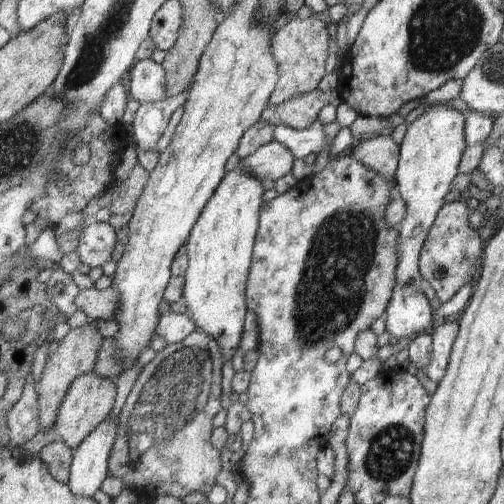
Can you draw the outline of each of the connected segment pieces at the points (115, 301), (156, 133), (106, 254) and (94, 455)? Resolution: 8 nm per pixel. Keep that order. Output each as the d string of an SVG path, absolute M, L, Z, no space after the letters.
M112 285L104 290L91 287L79 293L76 305L78 310L83 311L93 320L115 319L120 308L120 292Z
M187 93L174 97L167 97L156 103L143 103L135 113L132 124L132 142L136 149L157 152L159 140L169 126L173 113L183 107L187 100Z
M91 221L87 224L80 238L78 256L81 262L91 268L101 268L112 260L118 241L115 227L110 223Z
M120 414L117 417L107 417L106 421L74 450L68 483L76 495L92 497L110 474L108 462L118 437L119 423Z

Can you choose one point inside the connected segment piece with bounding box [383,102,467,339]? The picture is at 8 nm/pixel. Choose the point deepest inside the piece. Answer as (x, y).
(429, 153)

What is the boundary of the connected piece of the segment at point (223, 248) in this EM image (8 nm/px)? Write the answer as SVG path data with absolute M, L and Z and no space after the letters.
M241 163L225 172L199 218L190 230L187 245L187 274L184 300L187 316L222 347L223 358L231 359L241 336L245 305L243 292L252 257L252 244L258 227L258 212L263 194L257 180Z

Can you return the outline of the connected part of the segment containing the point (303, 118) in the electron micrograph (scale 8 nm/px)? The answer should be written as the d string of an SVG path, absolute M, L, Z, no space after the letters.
M317 88L278 105L266 104L261 111L260 119L274 127L283 125L294 129L302 129L317 120L317 112L325 104L335 106L339 101L340 93L338 90L323 92Z

